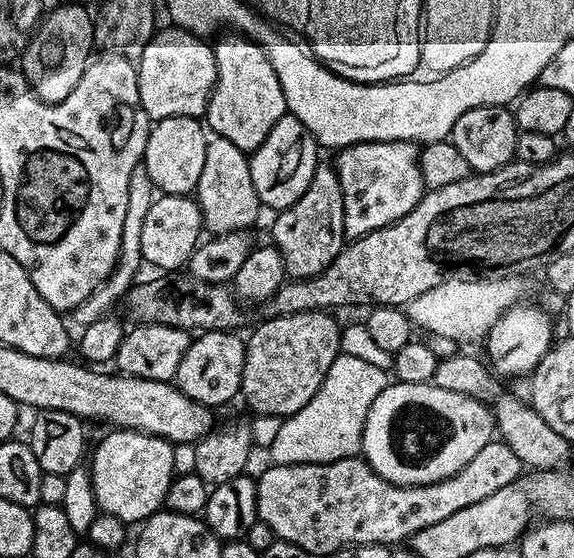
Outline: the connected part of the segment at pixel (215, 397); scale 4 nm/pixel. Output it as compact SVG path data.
M206 330L198 333L183 352L183 360L179 360L179 368L175 385L188 398L210 408L218 408L224 402L241 394L241 377L245 363L245 342L240 333L228 330Z

